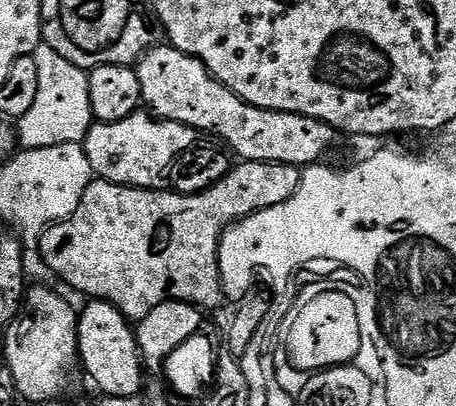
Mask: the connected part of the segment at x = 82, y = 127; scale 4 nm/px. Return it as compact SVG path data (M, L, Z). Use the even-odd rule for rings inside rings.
M45 42L39 44L33 57L37 71L36 98L33 99L28 114L16 121L21 147L28 149L82 144L90 125L95 123L92 102L88 98L90 77L87 69L68 62L68 58L56 54L56 50L52 50L52 46Z

